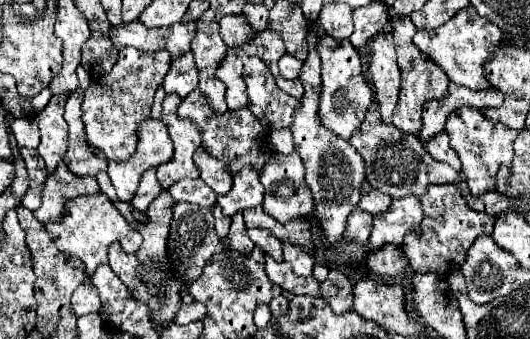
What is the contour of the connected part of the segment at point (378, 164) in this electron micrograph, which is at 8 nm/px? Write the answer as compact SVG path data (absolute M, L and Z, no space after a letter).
M371 105L365 113L365 119L363 123L359 125L359 129L351 135L349 143L357 149L357 153L363 157L365 161L365 171L367 171L367 181L379 189L381 193L389 195L389 197L405 197L405 195L415 195L415 197L421 197L425 193L425 189L429 187L429 183L459 183L463 195L467 197L467 203L473 207L473 209L479 209L479 211L485 211L487 207L487 213L489 215L497 215L505 209L509 209L509 205L513 205L513 201L509 201L507 197L503 195L497 195L497 193L487 193L485 197L481 197L481 201L473 201L469 197L469 189L465 185L465 181L459 177L459 173L455 169L451 169L449 165L441 163L441 161L435 161L427 149L421 145L419 137L417 135L405 135L401 133L397 127L393 125L387 125L383 123L381 115L377 109L373 109L375 105Z

